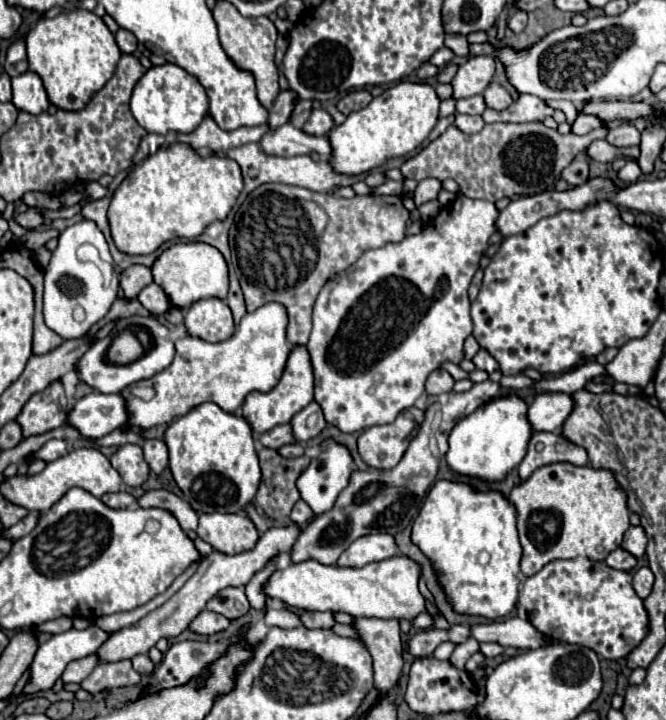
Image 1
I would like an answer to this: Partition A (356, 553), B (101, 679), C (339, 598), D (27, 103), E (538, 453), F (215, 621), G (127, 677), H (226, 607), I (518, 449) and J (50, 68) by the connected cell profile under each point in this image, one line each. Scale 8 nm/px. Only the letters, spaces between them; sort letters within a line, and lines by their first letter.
A
B G
C
D
E
F
H
I
J

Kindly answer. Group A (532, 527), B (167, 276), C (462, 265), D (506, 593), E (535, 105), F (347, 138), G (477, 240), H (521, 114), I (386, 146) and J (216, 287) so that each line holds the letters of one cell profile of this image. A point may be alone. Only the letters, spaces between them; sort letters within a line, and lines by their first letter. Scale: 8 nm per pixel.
A
B J
C G
D
E H
F I

